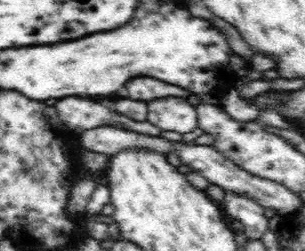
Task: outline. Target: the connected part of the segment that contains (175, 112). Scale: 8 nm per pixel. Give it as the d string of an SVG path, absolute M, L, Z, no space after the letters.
M183 97L159 98L149 102L147 106L149 106L147 120L161 131L173 131L183 135L198 128L198 114Z

